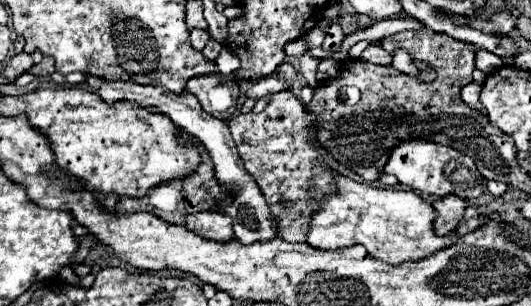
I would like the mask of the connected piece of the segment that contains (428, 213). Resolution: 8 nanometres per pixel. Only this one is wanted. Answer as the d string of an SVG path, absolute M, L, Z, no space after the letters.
M336 175L336 181L338 193L328 195L322 209L312 215L308 245L316 249L344 249L352 245L364 245L374 259L400 265L406 261L424 259L458 241L456 231L446 237L434 233L436 211L414 191L380 189L366 183L356 183L344 175Z

